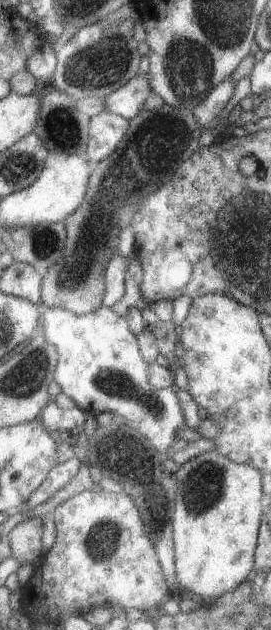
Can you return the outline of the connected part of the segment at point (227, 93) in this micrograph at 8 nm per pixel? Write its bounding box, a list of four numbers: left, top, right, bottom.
[195,76,235,128]

